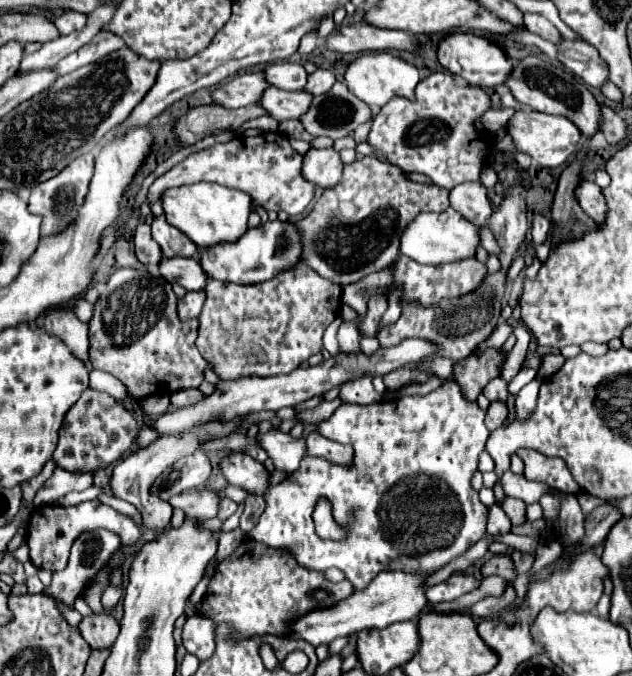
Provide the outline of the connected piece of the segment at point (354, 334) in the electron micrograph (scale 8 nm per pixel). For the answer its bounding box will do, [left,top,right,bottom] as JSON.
[337,323,361,355]

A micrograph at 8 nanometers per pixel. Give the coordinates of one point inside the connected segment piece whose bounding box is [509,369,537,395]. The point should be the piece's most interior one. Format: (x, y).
(524, 376)

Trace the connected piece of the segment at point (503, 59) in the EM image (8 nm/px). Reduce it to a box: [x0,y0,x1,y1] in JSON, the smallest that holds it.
[439,33,513,87]

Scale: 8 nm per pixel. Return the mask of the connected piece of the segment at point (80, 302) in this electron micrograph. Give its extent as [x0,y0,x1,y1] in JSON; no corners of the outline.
[73,297,93,323]

